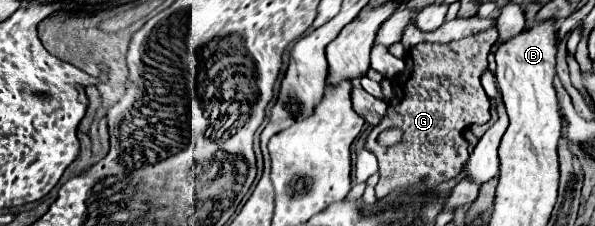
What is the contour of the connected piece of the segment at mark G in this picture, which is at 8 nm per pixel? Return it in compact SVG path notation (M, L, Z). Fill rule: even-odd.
M488 28L458 42L418 44L406 52L406 68L390 80L394 98L388 102L388 112L366 140L366 148L376 154L380 164L376 198L384 198L396 188L406 188L422 180L432 188L462 172L468 158L468 142L462 136L464 128L490 120L490 100L480 78L488 68L488 52L496 40L498 30ZM388 128L402 130L402 140L384 148L378 144L378 134Z

